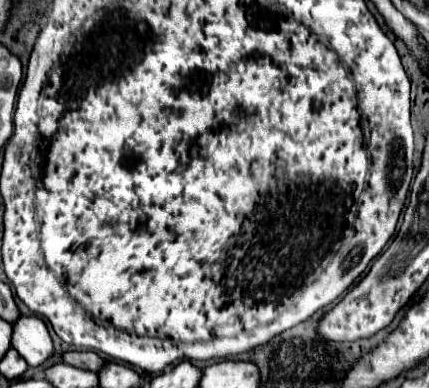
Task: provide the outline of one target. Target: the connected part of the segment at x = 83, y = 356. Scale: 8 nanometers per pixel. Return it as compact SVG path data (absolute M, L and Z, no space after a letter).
M67 352L63 356L63 360L75 368L83 368L83 370L91 370L91 372L99 372L107 360L103 360L99 354L95 352Z

